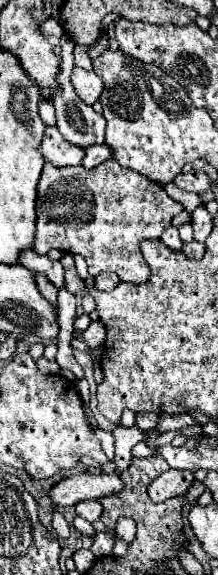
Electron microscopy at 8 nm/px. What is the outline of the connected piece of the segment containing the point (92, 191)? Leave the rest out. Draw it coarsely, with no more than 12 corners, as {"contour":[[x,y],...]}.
{"contour":[[45,165],[39,255],[145,283],[183,205],[121,169]]}

